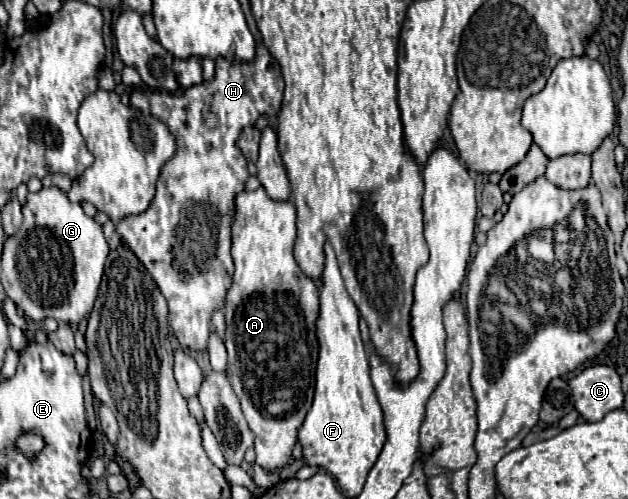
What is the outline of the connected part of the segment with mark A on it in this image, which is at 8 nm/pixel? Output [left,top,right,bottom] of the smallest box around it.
[225,186,319,472]

